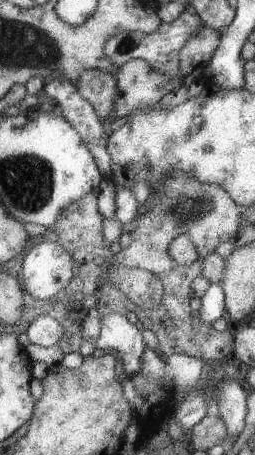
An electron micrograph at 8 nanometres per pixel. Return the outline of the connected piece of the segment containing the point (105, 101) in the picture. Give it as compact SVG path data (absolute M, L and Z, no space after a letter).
M94 68L82 72L75 81L75 88L80 97L92 106L104 128L112 122L111 120L104 124L103 119L110 111L115 83L114 75Z

